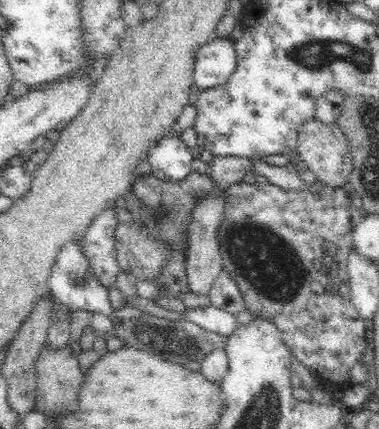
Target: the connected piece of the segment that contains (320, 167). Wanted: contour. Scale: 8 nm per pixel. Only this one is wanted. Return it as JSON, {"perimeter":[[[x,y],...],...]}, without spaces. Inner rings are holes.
{"perimeter":[[[315,117],[308,119],[299,128],[296,151],[300,161],[305,164],[306,169],[317,176],[319,182],[332,188],[341,188],[345,183],[348,183],[351,156],[347,138],[337,123],[326,124]]]}

